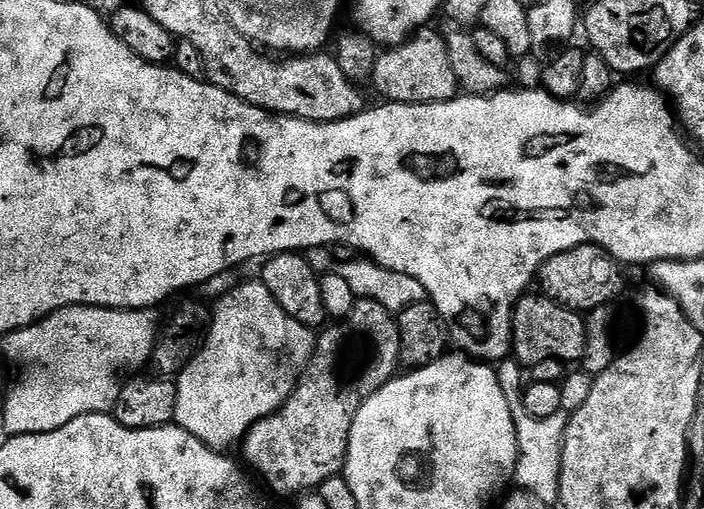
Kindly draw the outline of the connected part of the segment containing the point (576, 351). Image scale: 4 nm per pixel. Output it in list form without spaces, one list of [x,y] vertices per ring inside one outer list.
[[[525,294],[512,310],[511,355],[521,365],[544,364],[547,360],[576,360],[589,347],[585,317],[572,312],[543,294]]]

